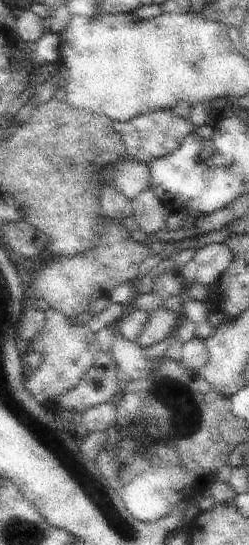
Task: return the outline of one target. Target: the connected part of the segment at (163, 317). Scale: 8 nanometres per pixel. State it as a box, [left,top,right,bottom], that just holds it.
[136,306,182,348]

